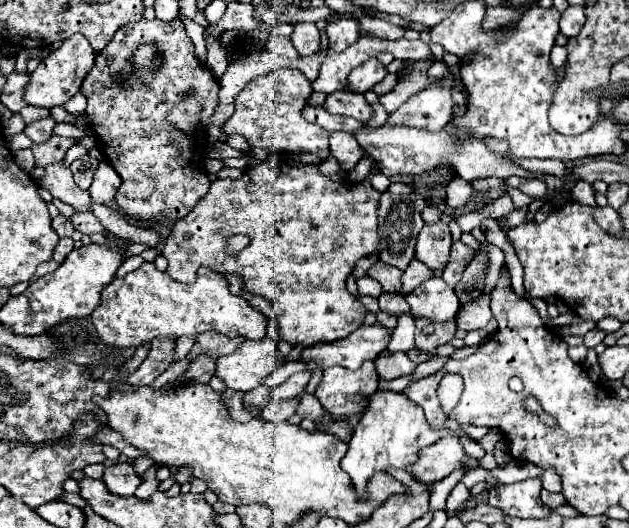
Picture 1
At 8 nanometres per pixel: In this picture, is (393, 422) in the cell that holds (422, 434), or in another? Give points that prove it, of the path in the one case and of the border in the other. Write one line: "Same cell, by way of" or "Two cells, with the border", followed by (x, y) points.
Same cell, by way of (419, 427)

